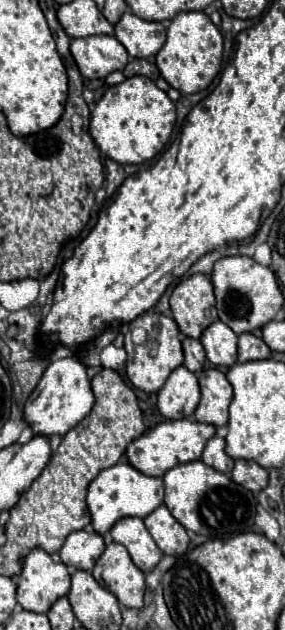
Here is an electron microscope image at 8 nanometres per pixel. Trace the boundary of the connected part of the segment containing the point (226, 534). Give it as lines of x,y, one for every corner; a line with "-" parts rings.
203,461
175,465
163,475
163,485
167,509
187,531
195,531
217,539
229,539
241,533
241,521
243,533
253,529
257,507
255,495
233,483
227,475
215,471
213,467
207,467

